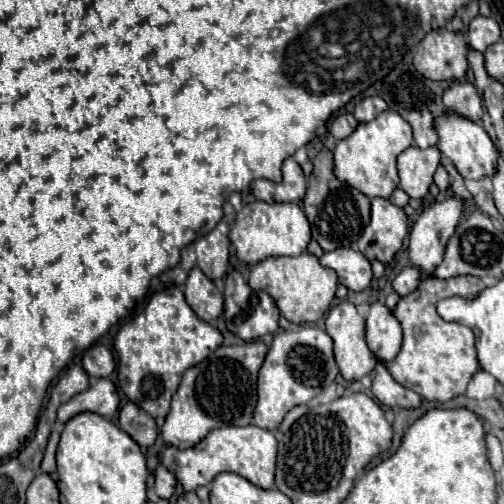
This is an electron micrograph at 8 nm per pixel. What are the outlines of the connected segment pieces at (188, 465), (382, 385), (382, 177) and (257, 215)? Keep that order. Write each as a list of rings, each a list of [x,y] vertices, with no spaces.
[[[258,426],[214,428],[200,444],[192,448],[178,450],[174,446],[166,446],[158,454],[158,462],[180,480],[184,492],[194,492],[198,486],[210,484],[220,472],[234,472],[260,488],[272,488],[276,468],[276,438],[272,432]]]
[[[376,364],[376,376],[374,376],[372,392],[388,408],[410,408],[410,410],[416,410],[422,404],[422,398],[414,390],[400,386],[390,376],[390,372],[386,370],[384,364]]]
[[[392,110],[382,112],[366,124],[358,124],[352,136],[340,140],[334,150],[334,176],[356,188],[368,198],[390,198],[398,188],[400,178],[396,172],[396,158],[412,146],[412,128],[406,120]]]
[[[252,202],[246,204],[236,214],[236,222],[230,228],[230,242],[236,250],[238,260],[246,264],[258,264],[266,258],[278,256],[300,256],[306,252],[310,242],[310,224],[296,202],[290,204],[266,204],[266,202]]]

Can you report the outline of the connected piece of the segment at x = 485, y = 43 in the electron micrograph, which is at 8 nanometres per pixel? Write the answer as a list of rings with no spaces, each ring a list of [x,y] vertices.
[[[476,16],[470,22],[470,28],[468,28],[468,46],[470,48],[484,52],[488,46],[496,44],[498,40],[500,40],[500,28],[494,18]]]

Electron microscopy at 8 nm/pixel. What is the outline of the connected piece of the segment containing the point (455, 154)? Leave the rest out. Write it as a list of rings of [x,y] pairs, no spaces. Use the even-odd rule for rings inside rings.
[[[444,114],[440,120],[438,118],[434,120],[434,126],[438,128],[440,152],[452,160],[452,164],[456,166],[456,170],[462,174],[464,180],[482,180],[482,178],[492,178],[496,174],[498,150],[480,124],[474,124],[472,120],[454,114]]]

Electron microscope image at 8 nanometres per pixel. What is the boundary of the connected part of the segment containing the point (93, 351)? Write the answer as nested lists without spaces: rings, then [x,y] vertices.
[[[102,344],[90,346],[82,356],[82,368],[92,378],[108,378],[114,372],[114,366],[112,352]]]

